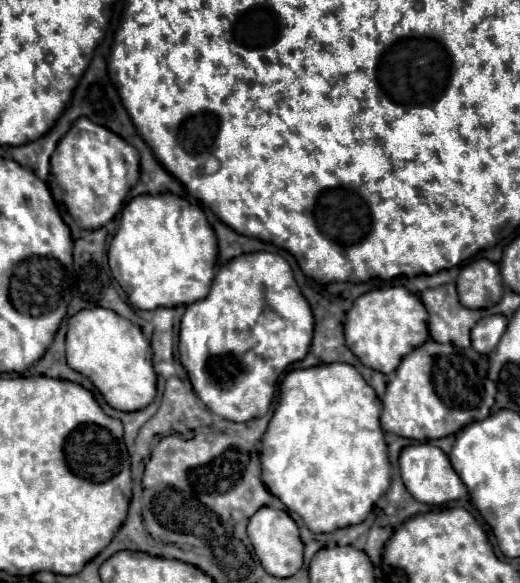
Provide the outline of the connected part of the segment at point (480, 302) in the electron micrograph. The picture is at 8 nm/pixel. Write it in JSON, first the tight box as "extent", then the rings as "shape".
{"extent":[457,258,503,308],"shape":[[[485,258],[465,264],[457,282],[459,300],[465,308],[491,308],[503,296],[503,278],[499,266]]]}

